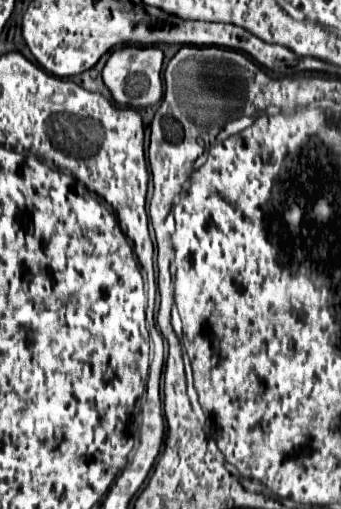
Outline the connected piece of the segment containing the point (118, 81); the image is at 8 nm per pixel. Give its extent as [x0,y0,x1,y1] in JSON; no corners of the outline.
[102,46,164,108]

